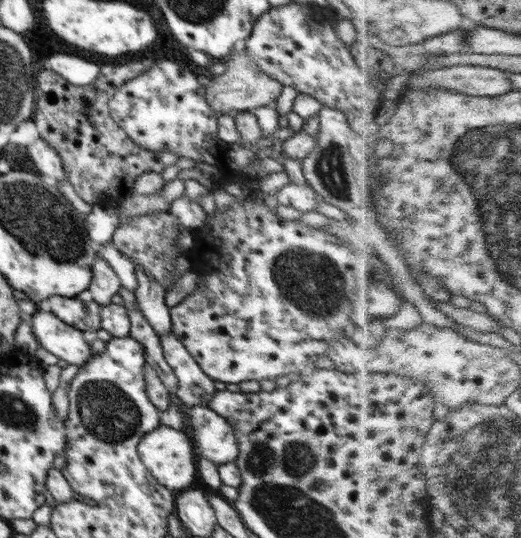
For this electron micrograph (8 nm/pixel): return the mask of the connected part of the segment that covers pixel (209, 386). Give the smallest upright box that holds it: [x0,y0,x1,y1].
[159,332,217,404]

